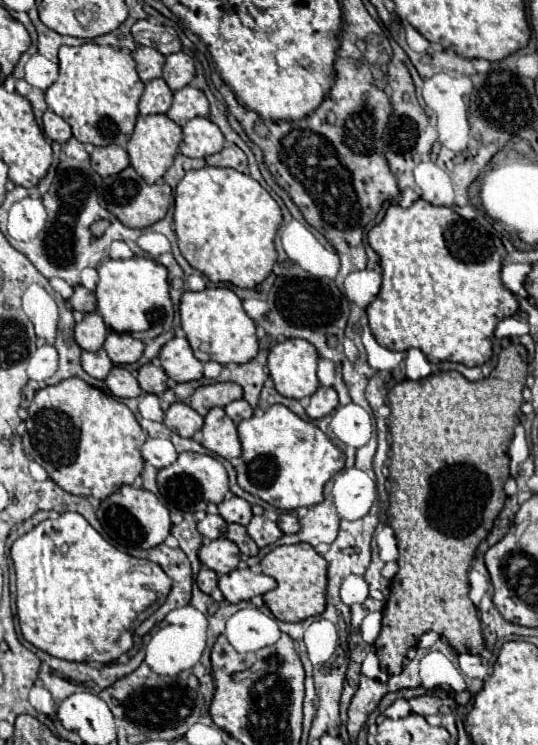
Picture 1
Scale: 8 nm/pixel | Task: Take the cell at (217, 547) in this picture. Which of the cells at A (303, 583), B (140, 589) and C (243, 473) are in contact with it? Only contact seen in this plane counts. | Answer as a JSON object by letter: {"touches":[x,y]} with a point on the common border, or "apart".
{"A":"apart","B":"apart","C":"apart"}

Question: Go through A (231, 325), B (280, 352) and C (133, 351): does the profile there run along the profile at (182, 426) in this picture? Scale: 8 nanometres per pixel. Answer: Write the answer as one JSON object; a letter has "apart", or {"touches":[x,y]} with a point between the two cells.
{"A":"apart","B":"apart","C":"apart"}

